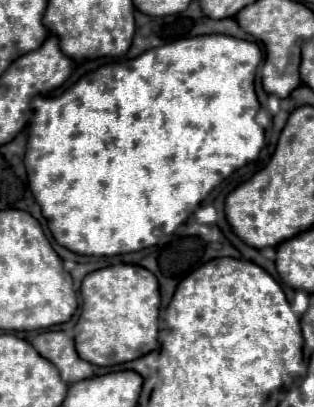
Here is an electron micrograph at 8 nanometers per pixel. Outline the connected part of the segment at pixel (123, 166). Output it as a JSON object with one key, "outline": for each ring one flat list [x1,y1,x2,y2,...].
{"outline":[[201,35,201,37,185,37,155,49,141,53,135,59,125,59,123,63,107,63,85,75,75,83,75,87,67,89,59,97,35,97,31,103,33,117,29,123,29,141,25,153,25,167,31,193,41,205,43,217,47,219,49,231,55,241,79,255,119,255,133,253,145,247,153,247,163,235,171,235,187,217,195,211,195,207,209,195,209,191,229,177,237,167,257,159,265,135,263,127,257,123,259,101,255,95,255,69,263,59,259,45,253,41,237,39,231,35]]}

